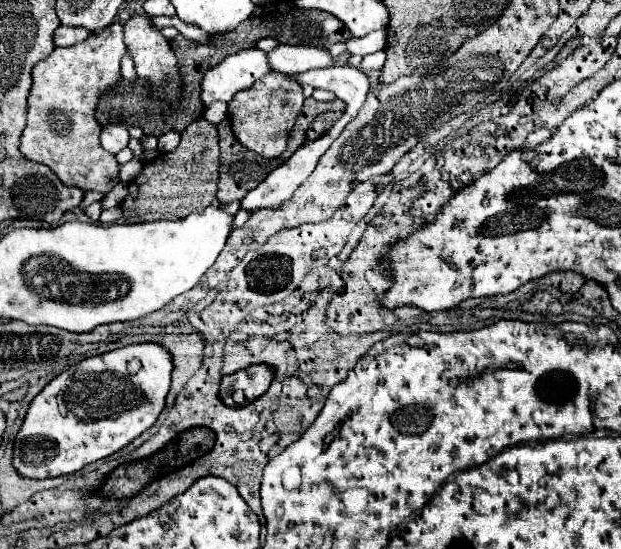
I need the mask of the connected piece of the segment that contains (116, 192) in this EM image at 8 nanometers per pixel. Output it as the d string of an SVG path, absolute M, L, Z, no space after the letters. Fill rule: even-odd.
M118 182L110 192L106 192L104 194L104 198L100 200L100 206L102 206L102 210L106 210L106 208L112 208L112 206L120 206L122 204L122 200L126 198L126 194L128 194L128 188L126 188L126 184L122 184L122 182Z

